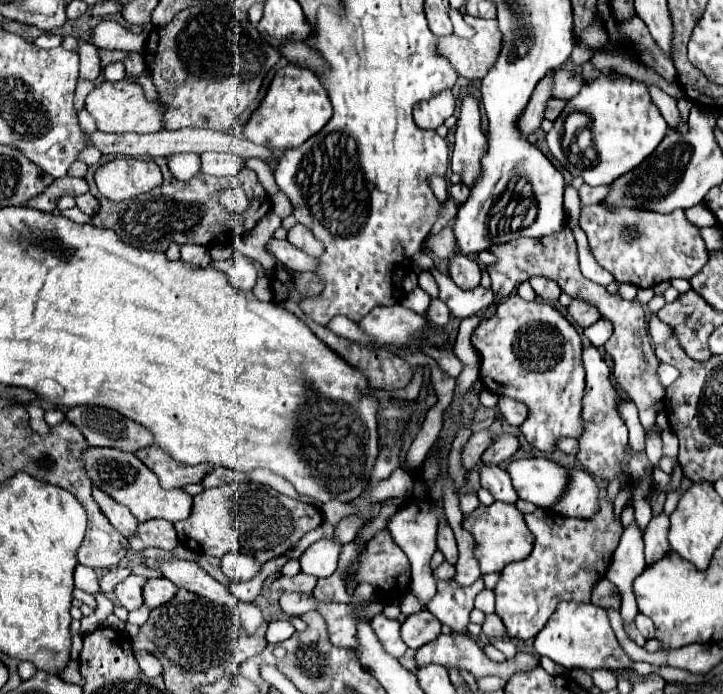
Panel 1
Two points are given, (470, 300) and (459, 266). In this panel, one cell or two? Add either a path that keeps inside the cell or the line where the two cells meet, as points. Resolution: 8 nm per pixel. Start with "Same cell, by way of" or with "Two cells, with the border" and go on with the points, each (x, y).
Two cells, with the border (445, 270), (452, 278), (452, 281), (464, 291), (471, 291), (481, 284)

